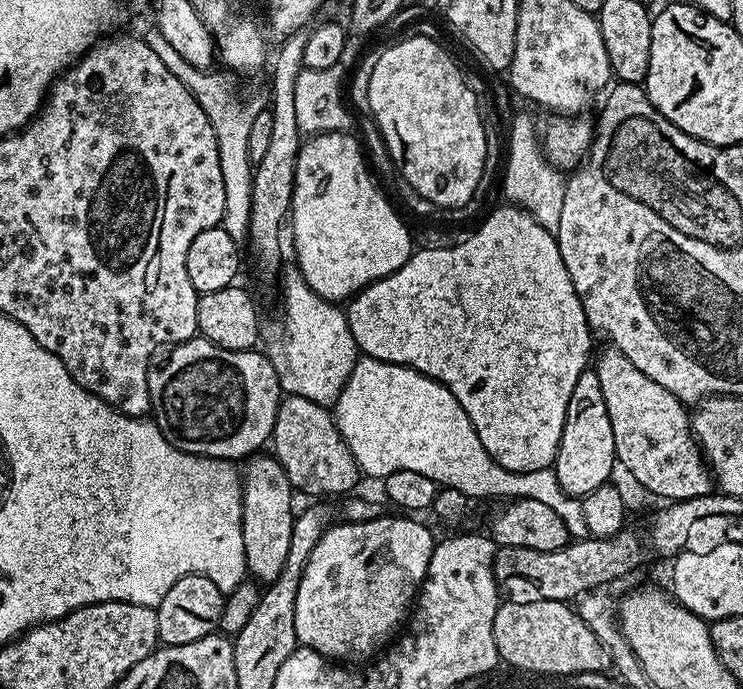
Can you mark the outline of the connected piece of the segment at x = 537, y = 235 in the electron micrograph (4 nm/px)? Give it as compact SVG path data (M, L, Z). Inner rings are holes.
M515 206L503 207L494 209L481 222L480 229L473 236L465 235L464 241L458 246L438 250L421 248L413 251L412 257L397 272L374 281L351 297L346 304L346 315L350 334L354 334L356 347L363 355L387 364L401 364L414 369L415 372L421 372L439 384L445 384L450 394L458 398L462 410L466 410L470 422L474 422L474 430L478 430L478 438L482 438L482 446L486 446L490 458L494 458L498 466L511 472L529 472L552 468L556 463L562 426L566 422L566 410L570 406L570 394L574 394L578 378L589 367L588 351L592 348L594 336L582 310L582 302L574 290L574 282L570 282L570 274L566 274L566 262L562 262L555 235L538 226L538 222L534 222L534 218L526 214L526 210Z

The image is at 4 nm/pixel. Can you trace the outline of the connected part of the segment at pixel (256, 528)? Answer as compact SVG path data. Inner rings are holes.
M253 454L247 457L243 465L245 468L242 468L242 538L247 575L253 581L267 586L276 581L278 574L282 574L282 566L286 566L286 554L290 554L294 489L290 478L286 478L286 470L282 470L275 455L264 455Z

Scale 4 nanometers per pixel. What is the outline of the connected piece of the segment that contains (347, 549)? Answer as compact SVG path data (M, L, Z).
M381 514L376 520L339 522L340 524L334 525L335 523L333 523L331 526L325 527L324 533L320 535L318 542L314 546L314 550L308 556L304 573L298 582L298 598L294 602L294 630L296 631L297 641L299 641L303 647L313 648L318 654L327 656L336 662L352 662L355 656L364 656L367 652L372 651L372 653L375 653L377 651L375 648L378 647L379 644L385 643L384 645L387 645L389 643L388 635L390 635L392 631L395 633L397 629L405 623L406 617L409 615L410 609L413 607L414 601L420 591L420 585L424 583L424 579L428 573L434 539L432 540L431 530L428 529L426 525L419 524L419 522L416 521L419 519L413 518L408 514L392 515L396 516Z

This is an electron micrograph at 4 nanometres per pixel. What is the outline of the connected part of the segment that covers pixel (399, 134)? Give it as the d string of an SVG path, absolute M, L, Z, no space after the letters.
M414 34L384 48L370 76L367 111L376 119L389 154L400 155L399 179L429 199L437 209L451 210L470 202L478 186L486 162L486 124L480 121L475 90L464 81L459 66L441 44L439 39Z

